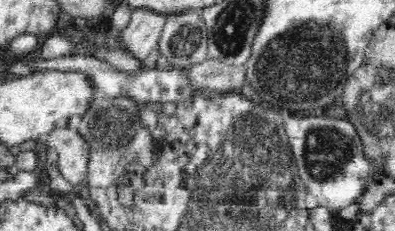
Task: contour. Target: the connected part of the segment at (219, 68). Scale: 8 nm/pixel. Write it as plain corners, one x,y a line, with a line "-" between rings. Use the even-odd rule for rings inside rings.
212,58
190,65
186,70
190,72
192,84
200,89
210,89
216,95
237,92
247,82
244,67
226,65

